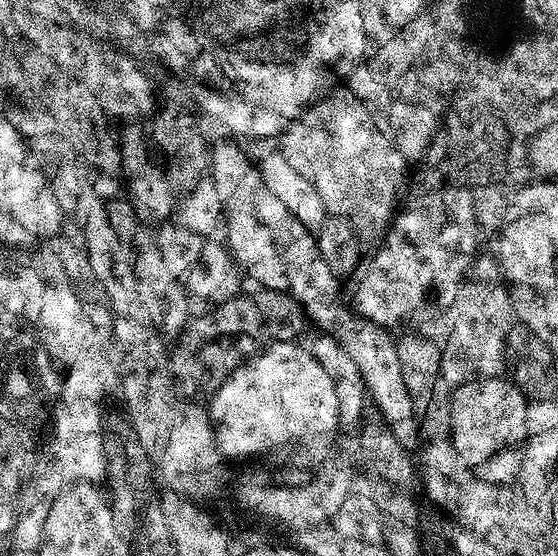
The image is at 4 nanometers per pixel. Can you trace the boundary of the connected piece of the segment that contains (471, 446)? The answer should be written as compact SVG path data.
M508 378L475 380L451 389L452 430L450 444L480 479L511 485L520 475L524 441L528 438L529 401Z

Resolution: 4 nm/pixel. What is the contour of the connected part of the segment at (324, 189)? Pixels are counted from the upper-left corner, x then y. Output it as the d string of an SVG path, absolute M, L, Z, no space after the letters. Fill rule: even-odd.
M364 67L353 68L327 95L309 104L300 113L300 117L280 133L279 152L286 158L286 162L290 162L290 167L295 172L302 174L302 178L306 178L306 182L310 182L310 186L318 190L318 198L322 198L325 213L348 220L360 241L370 242L372 230L376 232L382 226L389 226L394 219L386 216L394 216L398 198L388 196L398 196L401 191L402 181L406 176L406 161L403 154L396 149L396 143L392 141L390 134L388 108L393 102L393 93L379 71L371 72Z

